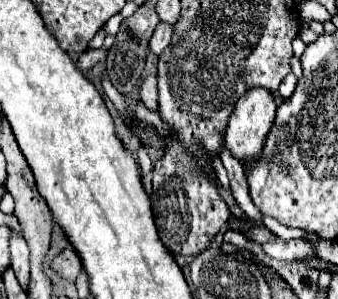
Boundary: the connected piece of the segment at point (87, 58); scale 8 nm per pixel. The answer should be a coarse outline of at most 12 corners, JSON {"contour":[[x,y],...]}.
{"contour":[[88,48],[76,67],[86,71],[100,61],[105,61],[108,49]]}

